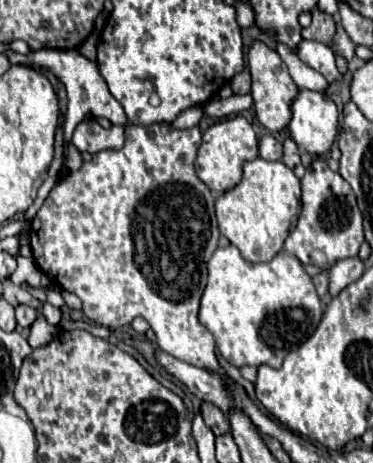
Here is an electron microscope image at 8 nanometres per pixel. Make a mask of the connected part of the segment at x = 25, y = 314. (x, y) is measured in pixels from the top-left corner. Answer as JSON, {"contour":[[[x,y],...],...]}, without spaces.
{"contour":[[[18,305],[16,307],[16,323],[22,327],[30,327],[36,319],[36,309],[28,307],[28,305]]]}

